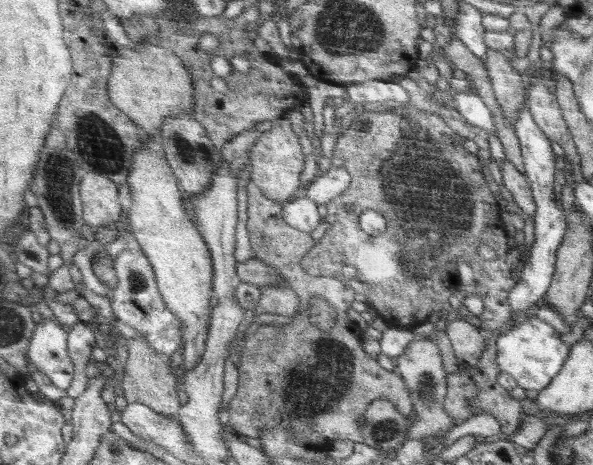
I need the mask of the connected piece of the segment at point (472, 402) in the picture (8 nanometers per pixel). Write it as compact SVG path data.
M484 354L478 359L478 366L468 366L461 363L460 373L449 373L448 375L448 396L444 403L448 414L453 416L453 426L462 424L466 419L481 412L489 412L500 423L501 432L514 434L522 422L523 411L520 407L520 400L510 396L508 390L496 384L496 378L488 378L482 372L501 372L496 365L496 358L492 364L484 362Z

